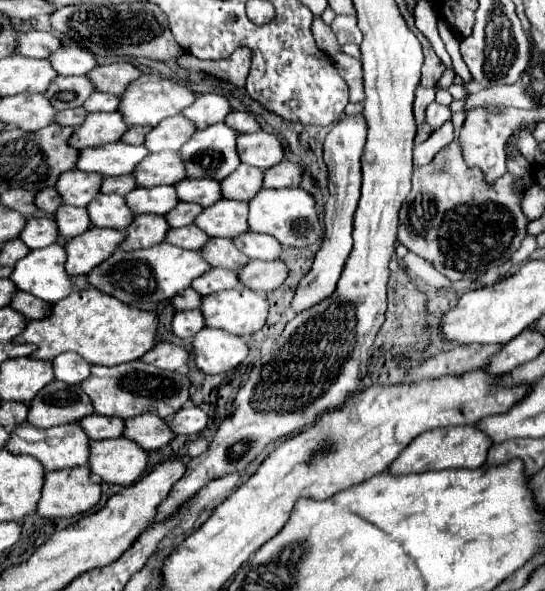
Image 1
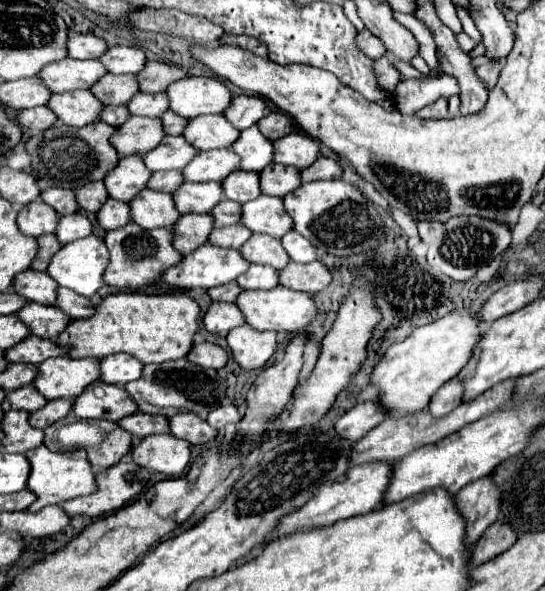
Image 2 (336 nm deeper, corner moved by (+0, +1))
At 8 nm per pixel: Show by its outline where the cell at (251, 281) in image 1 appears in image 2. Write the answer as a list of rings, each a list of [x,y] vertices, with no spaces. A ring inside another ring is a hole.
[[[289,262],[285,270],[279,270],[279,284],[291,290],[315,294],[327,288],[329,282],[331,282],[331,274],[321,262],[307,262],[307,264]]]

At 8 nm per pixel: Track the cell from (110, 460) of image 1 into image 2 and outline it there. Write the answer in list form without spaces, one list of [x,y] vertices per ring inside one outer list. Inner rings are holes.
[[[157,434],[133,444],[129,454],[133,462],[145,466],[147,470],[167,476],[181,476],[189,464],[191,444],[171,434]]]

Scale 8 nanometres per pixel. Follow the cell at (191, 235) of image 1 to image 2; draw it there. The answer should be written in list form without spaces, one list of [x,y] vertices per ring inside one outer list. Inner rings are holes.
[[[233,224],[225,228],[215,228],[213,234],[209,234],[209,244],[223,246],[223,248],[241,248],[241,244],[247,242],[249,236],[251,232],[245,226]]]

